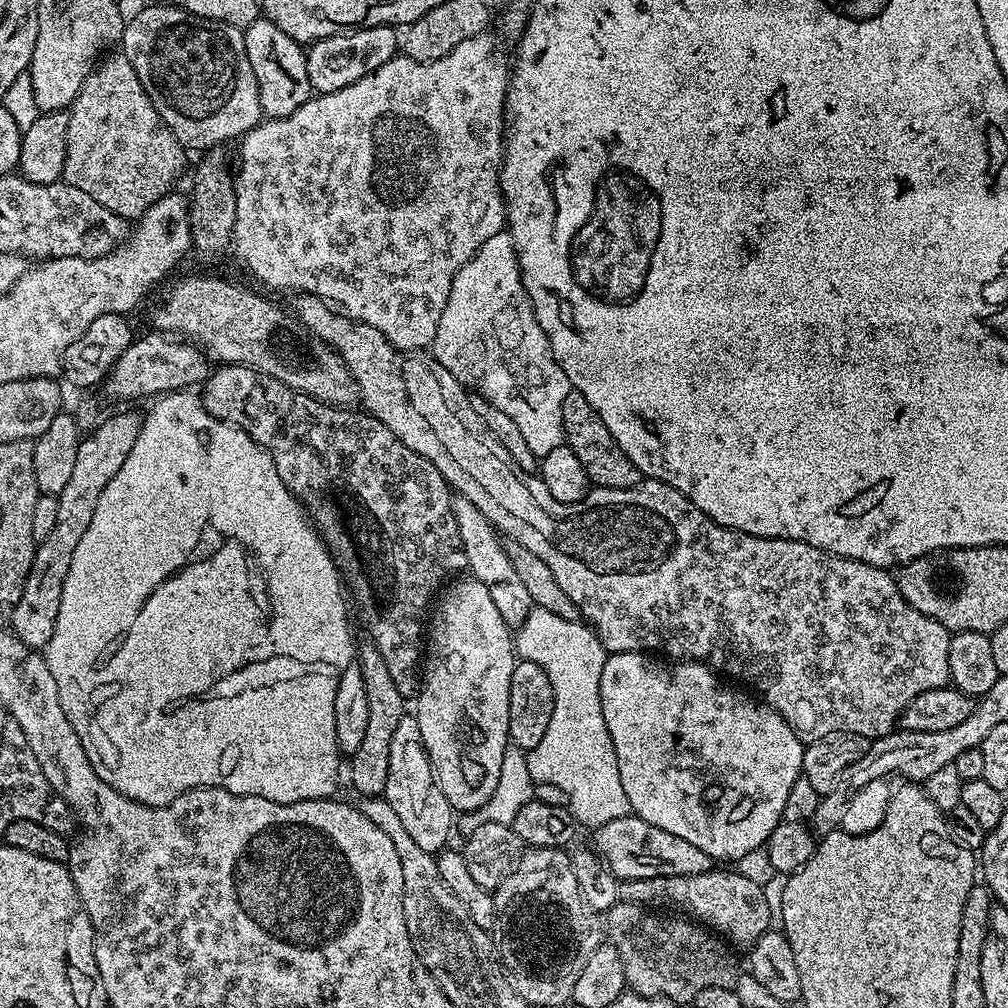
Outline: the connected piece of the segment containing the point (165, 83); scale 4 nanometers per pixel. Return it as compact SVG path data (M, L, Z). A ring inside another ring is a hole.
M146 6L142 14L125 23L122 54L130 66L134 66L134 74L138 74L142 90L146 90L150 102L154 102L154 110L158 110L162 122L166 122L174 138L178 138L185 149L215 149L220 146L216 144L224 144L232 139L235 141L261 123L258 82L250 67L250 58L246 58L246 42L239 28L214 20L203 20L179 6Z

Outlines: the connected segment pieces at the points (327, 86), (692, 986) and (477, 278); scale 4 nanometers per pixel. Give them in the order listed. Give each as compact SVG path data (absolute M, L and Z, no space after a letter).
M379 24L373 28L357 28L350 32L339 32L337 36L315 41L307 49L306 74L310 74L310 86L313 93L323 94L342 90L358 78L378 70L398 52L398 32L395 27Z
M627 902L616 903L606 913L606 936L618 950L618 958L622 958L626 985L631 991L643 996L665 996L678 1006L684 1006L684 1004L688 1006L701 990L706 990L710 986L736 987L738 978L742 975L741 965L740 968L736 965L736 960L732 957L731 952L733 949L717 933L691 918L681 918L676 914L660 915L664 914L656 910L649 910L643 904Z
M508 231L494 234L494 238L486 238L486 242L482 242L476 253L460 267L458 274L454 274L454 286L450 286L450 298L446 298L446 310L442 310L430 354L439 364L446 366L446 370L450 370L450 374L454 374L465 389L475 390L512 419L530 442L530 450L536 457L550 454L550 450L564 443L562 404L566 402L570 385L562 366L558 366L552 357L542 326L538 326L538 318L520 277L514 238Z

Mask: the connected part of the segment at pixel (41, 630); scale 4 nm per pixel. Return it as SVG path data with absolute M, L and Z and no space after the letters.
M116 412L106 417L89 436L87 433L81 439L70 482L66 482L66 487L56 497L58 519L54 531L37 543L22 598L18 598L18 602L10 608L10 631L28 648L43 650L50 642L50 634L54 634L54 622L58 622L62 586L66 586L66 574L70 574L70 562L74 562L74 550L78 550L78 541L82 539L82 534L86 534L90 521L94 519L94 510L98 507L98 498L102 498L102 490L110 486L110 478L122 470L122 462L126 462L130 450L134 450L141 423L141 413Z

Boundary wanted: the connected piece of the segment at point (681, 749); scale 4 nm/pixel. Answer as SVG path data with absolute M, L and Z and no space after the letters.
M613 652L609 655L608 661L600 666L600 713L602 718L606 718L606 730L610 730L614 754L618 754L618 778L622 778L622 790L626 790L629 809L646 822L650 822L650 826L658 826L677 838L686 838L690 846L706 850L706 854L710 854L713 861L739 862L742 854L750 854L750 850L765 847L772 831L782 823L786 797L789 796L794 782L801 779L804 771L806 745L794 734L794 730L790 730L790 726L775 710L739 687L727 688L726 685L719 684L724 682L721 682L717 673L705 664L697 664L690 660L668 662L668 665L664 665L663 662L665 663L663 659L652 654Z

